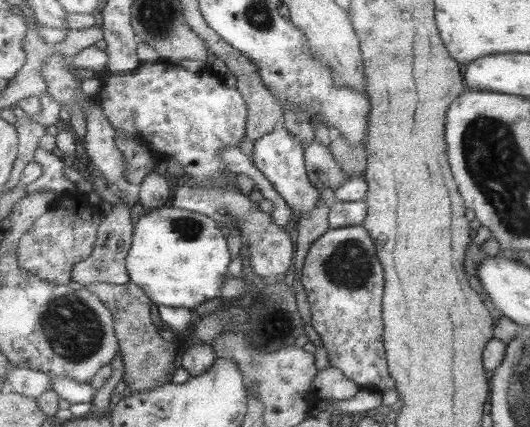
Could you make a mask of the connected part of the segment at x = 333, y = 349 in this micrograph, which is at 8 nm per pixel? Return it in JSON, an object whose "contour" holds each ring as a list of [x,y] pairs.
{"contour":[[[363,224],[355,227],[328,229],[322,236],[312,243],[308,250],[308,255],[306,256],[304,267],[302,268],[302,284],[305,292],[307,293],[309,305],[311,306],[312,318],[310,324],[319,334],[319,337],[323,342],[323,346],[331,359],[331,365],[342,370],[344,374],[346,374],[346,377],[356,382],[356,384],[359,384],[364,391],[381,393],[382,390],[388,390],[388,388],[396,389],[397,381],[394,380],[394,377],[390,372],[389,360],[385,348],[385,322],[383,318],[386,288],[385,267],[378,258],[377,245],[375,244],[371,234],[368,232],[368,229]]]}

